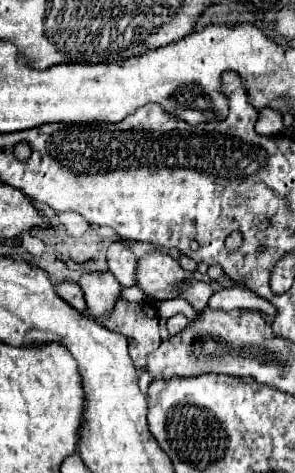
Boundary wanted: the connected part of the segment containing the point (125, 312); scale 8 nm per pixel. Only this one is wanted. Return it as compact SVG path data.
M119 300L117 302L117 310L113 310L113 314L109 318L101 318L101 322L107 330L111 332L119 332L127 338L129 342L129 356L135 364L135 368L145 368L145 360L147 356L157 350L157 346L161 344L159 338L159 314L155 310L155 306L145 304L131 304L127 300Z

